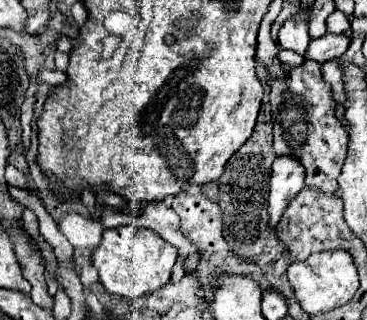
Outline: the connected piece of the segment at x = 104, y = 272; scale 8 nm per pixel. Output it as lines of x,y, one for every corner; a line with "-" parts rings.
122,225
118,229
104,231
102,243
92,255
92,265
98,269
100,283
106,287
108,293
122,297
142,297
158,291
170,281
176,257
176,249
154,231
134,225

